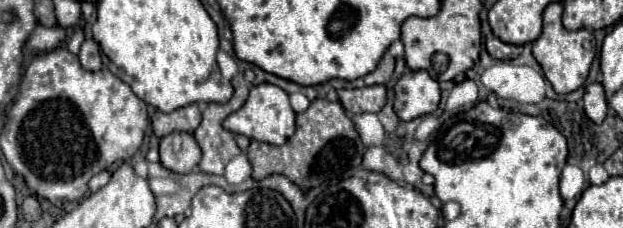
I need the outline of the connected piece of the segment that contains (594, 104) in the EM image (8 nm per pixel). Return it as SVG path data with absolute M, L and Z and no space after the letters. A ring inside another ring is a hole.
M591 83L585 87L585 95L583 95L583 109L587 113L587 117L593 123L601 123L607 115L607 101L605 101L605 93L601 83Z

